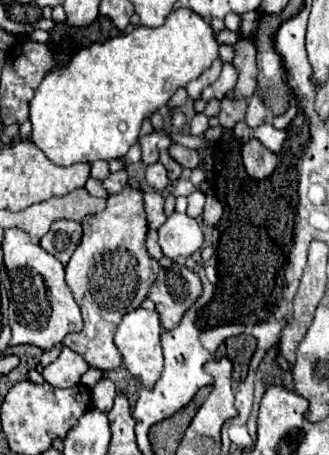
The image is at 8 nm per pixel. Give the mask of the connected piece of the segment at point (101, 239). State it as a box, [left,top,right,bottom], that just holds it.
[64,186,160,372]

